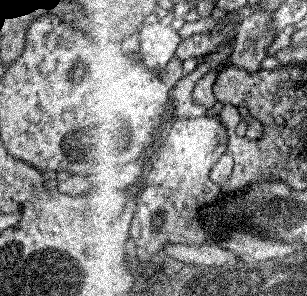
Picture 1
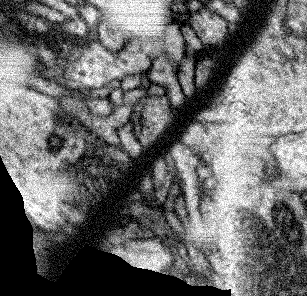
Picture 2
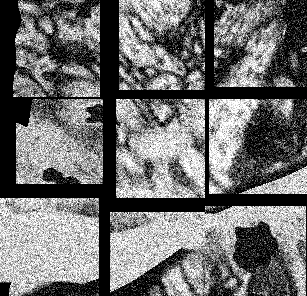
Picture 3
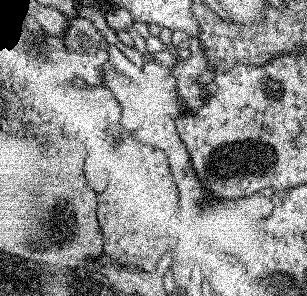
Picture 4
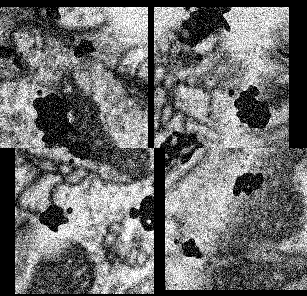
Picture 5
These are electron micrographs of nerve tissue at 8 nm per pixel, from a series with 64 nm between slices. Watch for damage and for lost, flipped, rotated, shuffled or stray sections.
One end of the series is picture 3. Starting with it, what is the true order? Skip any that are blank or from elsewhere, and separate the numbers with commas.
3, 5, 2, 1, 4

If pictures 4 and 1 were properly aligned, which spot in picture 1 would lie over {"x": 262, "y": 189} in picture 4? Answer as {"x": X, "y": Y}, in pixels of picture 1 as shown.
{"x": 73, "y": 174}

